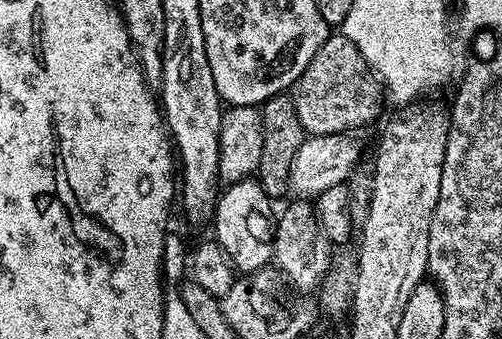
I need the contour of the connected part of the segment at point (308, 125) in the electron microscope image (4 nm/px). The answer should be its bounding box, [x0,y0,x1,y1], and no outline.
[293,32,385,135]

